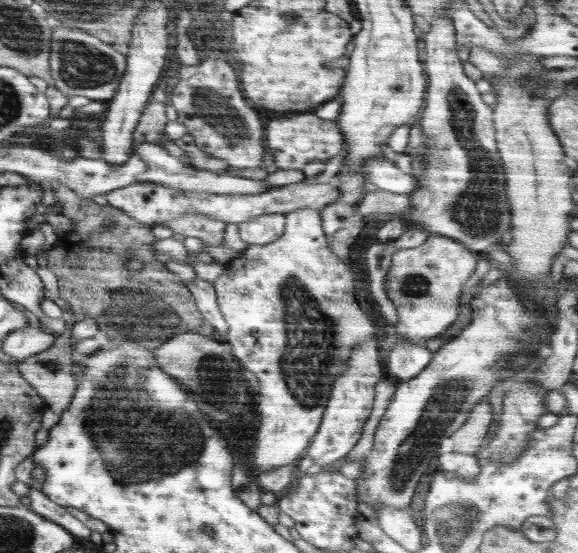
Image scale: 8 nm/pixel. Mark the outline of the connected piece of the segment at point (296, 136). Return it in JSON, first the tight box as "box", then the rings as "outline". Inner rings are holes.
{"box":[264,112,345,170],"outline":[[[314,112],[299,113],[299,116],[291,118],[272,118],[264,124],[265,147],[273,156],[271,169],[295,169],[303,170],[303,166],[309,161],[327,161],[339,154],[345,144],[345,135],[341,133],[335,120],[324,120]]]}

